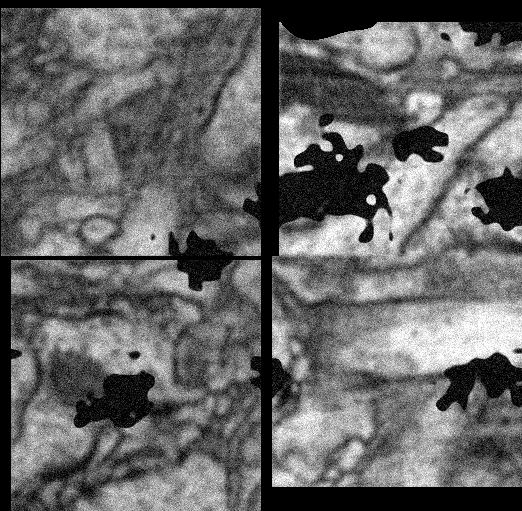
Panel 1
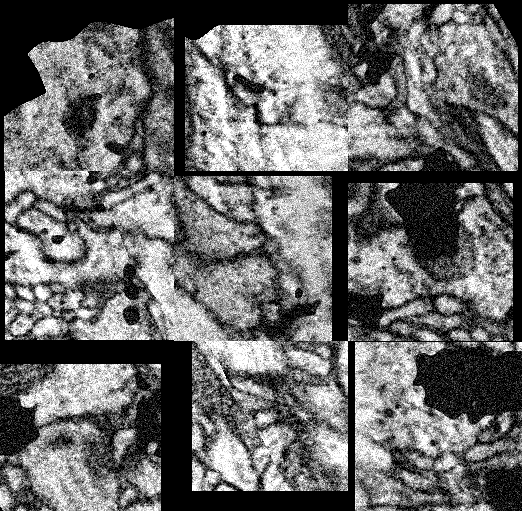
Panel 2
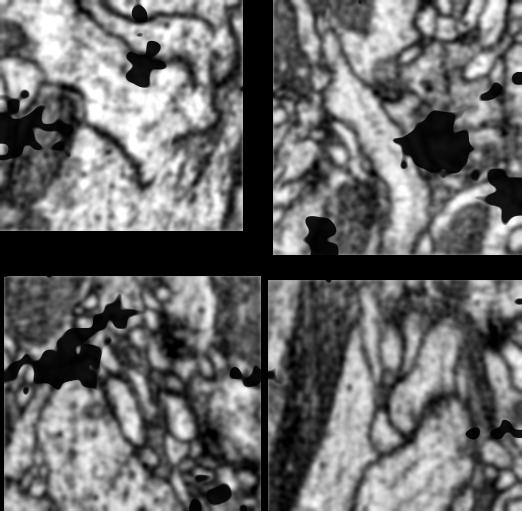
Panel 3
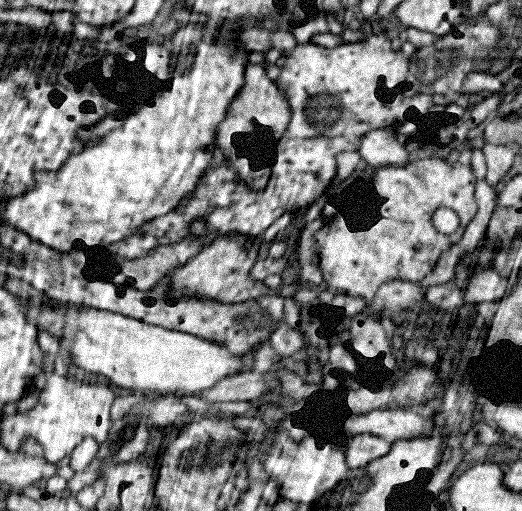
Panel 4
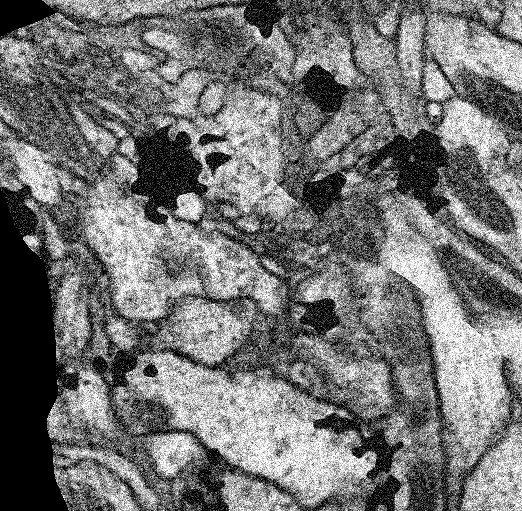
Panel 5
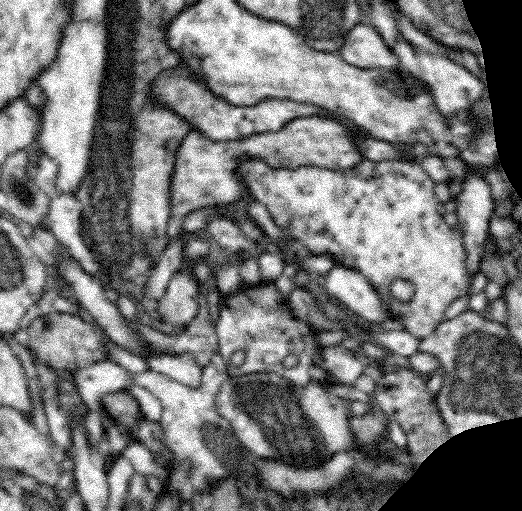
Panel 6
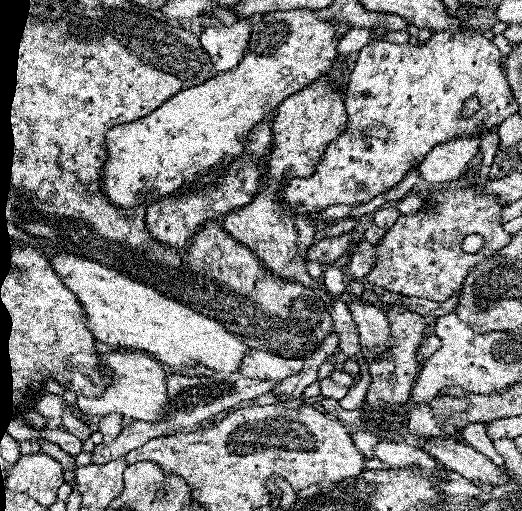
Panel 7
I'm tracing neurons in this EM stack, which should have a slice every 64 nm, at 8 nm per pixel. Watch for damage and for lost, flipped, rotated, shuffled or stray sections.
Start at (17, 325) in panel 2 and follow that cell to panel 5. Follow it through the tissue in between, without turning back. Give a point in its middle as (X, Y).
(520, 212)

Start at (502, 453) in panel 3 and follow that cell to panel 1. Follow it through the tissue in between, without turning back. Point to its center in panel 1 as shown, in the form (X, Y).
(354, 452)

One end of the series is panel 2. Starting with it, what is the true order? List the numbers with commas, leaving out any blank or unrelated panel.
2, 1, 4, 5, 7, 6, 3

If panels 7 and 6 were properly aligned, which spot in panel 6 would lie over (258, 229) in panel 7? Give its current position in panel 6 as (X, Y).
(191, 160)

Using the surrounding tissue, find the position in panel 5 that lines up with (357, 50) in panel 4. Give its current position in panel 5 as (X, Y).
(102, 248)

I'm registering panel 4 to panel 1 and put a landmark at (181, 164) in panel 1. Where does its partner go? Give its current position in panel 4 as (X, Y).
(463, 388)

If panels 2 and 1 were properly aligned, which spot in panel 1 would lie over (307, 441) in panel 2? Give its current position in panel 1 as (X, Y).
(121, 133)

